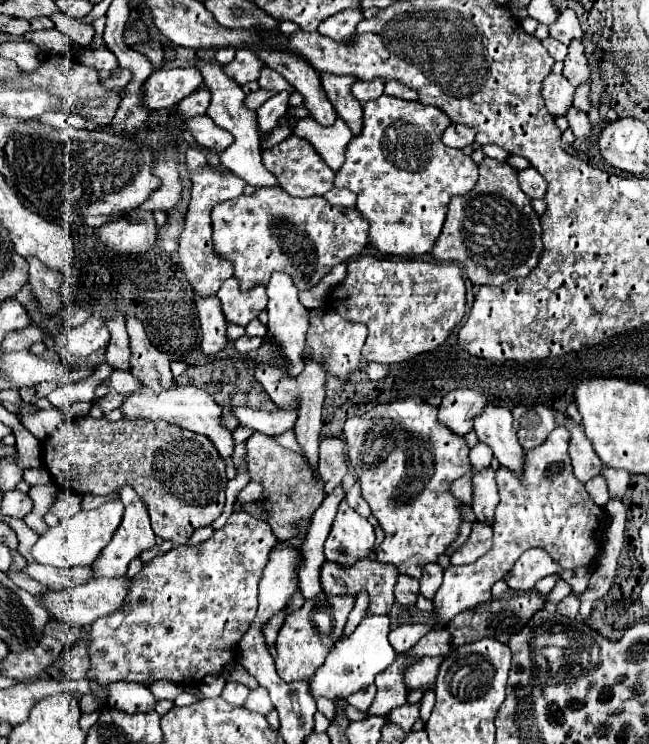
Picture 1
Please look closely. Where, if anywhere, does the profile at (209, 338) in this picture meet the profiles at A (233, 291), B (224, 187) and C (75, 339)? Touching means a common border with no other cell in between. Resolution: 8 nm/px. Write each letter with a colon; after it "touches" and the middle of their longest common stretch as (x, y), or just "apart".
A: touches (220, 309)
B: touches (204, 297)
C: apart

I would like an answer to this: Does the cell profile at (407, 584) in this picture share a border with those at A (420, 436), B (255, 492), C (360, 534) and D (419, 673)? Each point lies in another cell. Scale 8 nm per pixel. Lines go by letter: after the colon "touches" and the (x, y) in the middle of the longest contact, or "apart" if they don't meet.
A: touches (410, 576)
B: apart
C: apart
D: apart

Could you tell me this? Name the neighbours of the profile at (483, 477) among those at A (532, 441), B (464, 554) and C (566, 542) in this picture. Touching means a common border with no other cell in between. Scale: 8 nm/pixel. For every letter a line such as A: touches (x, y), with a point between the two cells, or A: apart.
A: apart
B: touches (484, 522)
C: touches (498, 496)

